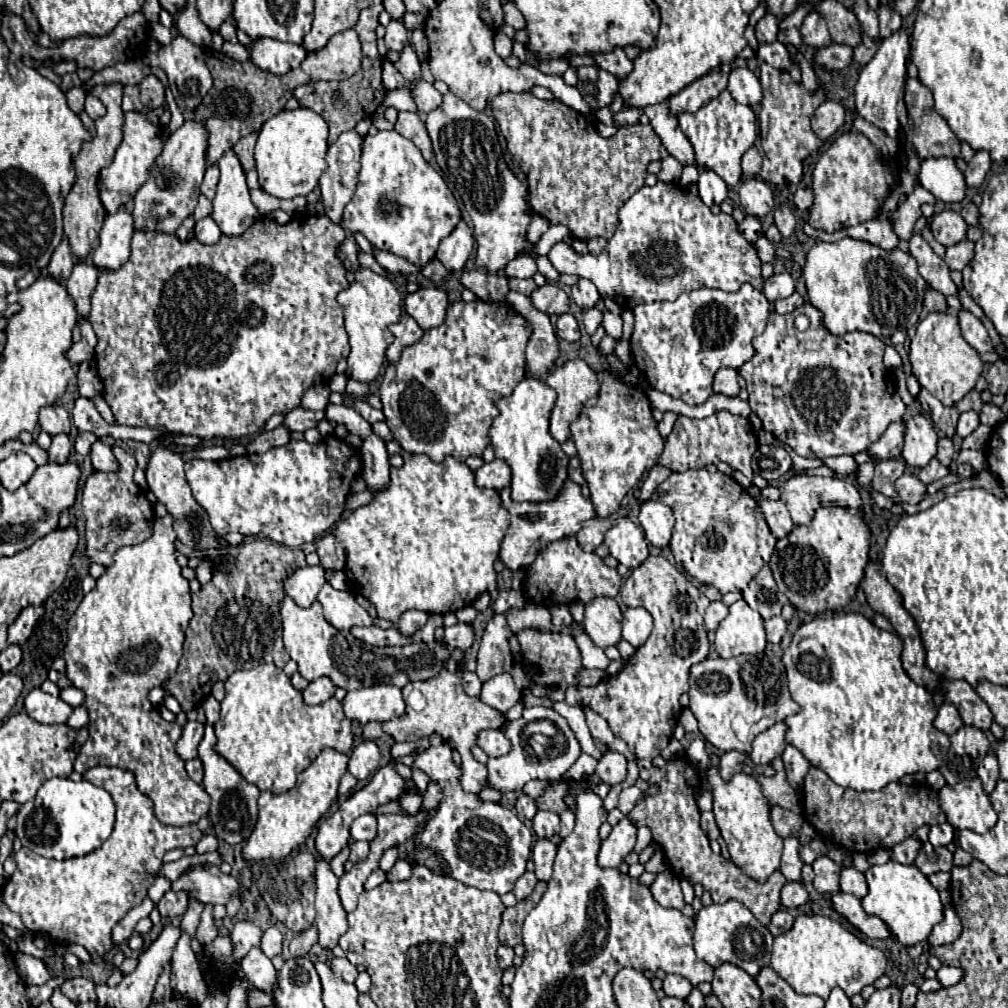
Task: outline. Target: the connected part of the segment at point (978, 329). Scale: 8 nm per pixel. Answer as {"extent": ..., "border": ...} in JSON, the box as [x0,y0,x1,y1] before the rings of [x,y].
{"extent":[959,310,993,352],"border":[[[961,310],[959,312],[959,326],[961,326],[961,332],[963,332],[963,338],[979,352],[993,352],[993,342],[985,330],[985,326],[969,312],[969,310]]]}

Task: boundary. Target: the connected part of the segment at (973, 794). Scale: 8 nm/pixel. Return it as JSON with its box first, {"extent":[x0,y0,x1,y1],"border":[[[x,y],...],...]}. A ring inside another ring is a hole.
{"extent":[939,778,997,834],"border":[[[979,778],[961,780],[955,786],[943,786],[939,790],[939,804],[953,828],[969,828],[983,834],[997,824],[997,812],[991,808],[989,796],[983,792]]]}

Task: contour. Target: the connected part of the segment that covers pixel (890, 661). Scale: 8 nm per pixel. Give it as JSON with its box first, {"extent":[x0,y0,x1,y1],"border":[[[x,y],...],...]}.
{"extent":[783,614,949,790],"border":[[[835,614],[829,618],[817,616],[801,624],[793,634],[791,646],[783,652],[789,692],[801,706],[799,714],[785,718],[785,740],[839,786],[881,790],[905,774],[937,770],[949,752],[949,736],[933,726],[937,716],[933,696],[905,674],[901,668],[901,648],[903,642],[897,634],[873,626],[865,616]]]}

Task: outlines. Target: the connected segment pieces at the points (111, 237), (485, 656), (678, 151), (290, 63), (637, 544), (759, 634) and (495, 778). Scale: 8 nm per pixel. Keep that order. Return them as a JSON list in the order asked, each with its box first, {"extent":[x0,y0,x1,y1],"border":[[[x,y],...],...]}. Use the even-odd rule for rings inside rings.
[{"extent":[93,206,133,270],"border":[[[119,206],[119,212],[107,214],[101,232],[99,246],[93,252],[93,262],[97,268],[117,270],[131,254],[131,234],[133,234],[133,216],[127,206]]]},{"extent":[477,614,513,682],"border":[[[495,614],[481,638],[479,654],[477,654],[477,670],[481,682],[487,682],[489,678],[499,675],[499,672],[511,672],[513,658],[509,650],[509,638],[513,636],[511,628],[507,626],[507,620],[503,614]]]},{"extent":[643,104,697,166],"border":[[[655,104],[655,106],[647,106],[643,110],[649,120],[651,126],[655,130],[655,134],[661,138],[661,144],[667,148],[667,152],[679,160],[683,166],[697,166],[695,164],[695,150],[691,148],[691,142],[687,140],[687,136],[681,132],[677,120],[673,116],[669,116],[667,112],[667,104]]]},{"extent":[249,38,307,74],"border":[[[257,38],[249,46],[249,52],[251,52],[251,62],[257,68],[267,70],[271,74],[285,74],[297,68],[307,56],[307,50],[303,46],[271,38]]]},{"extent":[605,518,649,568],"border":[[[617,518],[617,524],[607,530],[605,544],[613,558],[627,568],[637,568],[649,556],[649,544],[643,530],[629,518]]]},{"extent":[715,600,765,658],"border":[[[745,600],[729,606],[727,618],[717,628],[715,650],[721,658],[759,654],[765,650],[763,618],[753,608],[747,608]]]},{"extent":[487,706,581,792],"border":[[[531,706],[531,708],[525,708],[523,710],[523,716],[519,720],[513,720],[511,722],[511,728],[509,728],[509,740],[511,740],[511,752],[501,756],[501,766],[495,764],[497,758],[489,758],[489,764],[487,764],[487,770],[489,770],[489,786],[495,788],[495,790],[501,790],[501,792],[507,792],[507,790],[521,790],[529,780],[535,780],[535,778],[549,778],[549,780],[559,780],[563,778],[563,774],[573,766],[573,762],[579,758],[581,754],[581,748],[579,748],[579,742],[575,740],[575,734],[573,730],[569,728],[567,720],[563,716],[559,716],[555,710],[551,708],[545,708],[545,706]],[[535,720],[551,720],[559,732],[565,736],[565,750],[559,752],[557,756],[537,756],[537,754],[531,754],[529,756],[529,750],[527,746],[523,748],[523,730],[529,722],[535,722]],[[515,724],[521,724],[521,726],[515,726]]]}]

